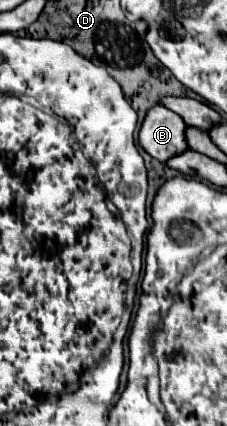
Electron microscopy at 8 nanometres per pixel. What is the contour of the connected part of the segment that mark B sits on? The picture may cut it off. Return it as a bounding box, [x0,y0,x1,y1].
[139,105,187,161]

